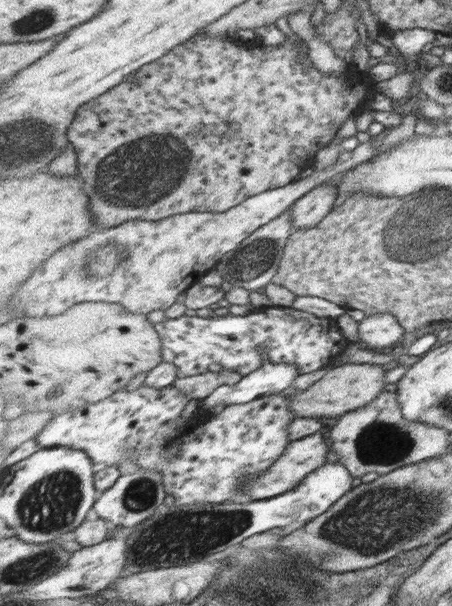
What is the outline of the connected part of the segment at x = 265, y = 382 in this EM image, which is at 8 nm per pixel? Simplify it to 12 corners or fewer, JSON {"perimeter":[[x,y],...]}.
{"perimeter":[[265,362],[235,386],[201,400],[206,413],[257,401],[293,386],[299,365]]}

